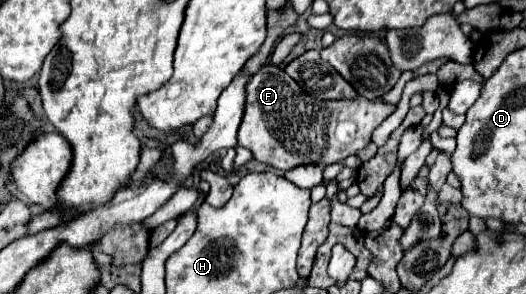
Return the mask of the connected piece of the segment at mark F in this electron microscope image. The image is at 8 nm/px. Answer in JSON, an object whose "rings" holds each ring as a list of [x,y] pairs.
{"rings":[[[267,63],[247,83],[247,101],[237,131],[237,143],[247,147],[257,161],[273,165],[279,171],[301,163],[329,165],[363,149],[371,141],[373,129],[393,111],[395,105],[385,105],[379,99],[317,101],[305,95],[281,67]]]}

